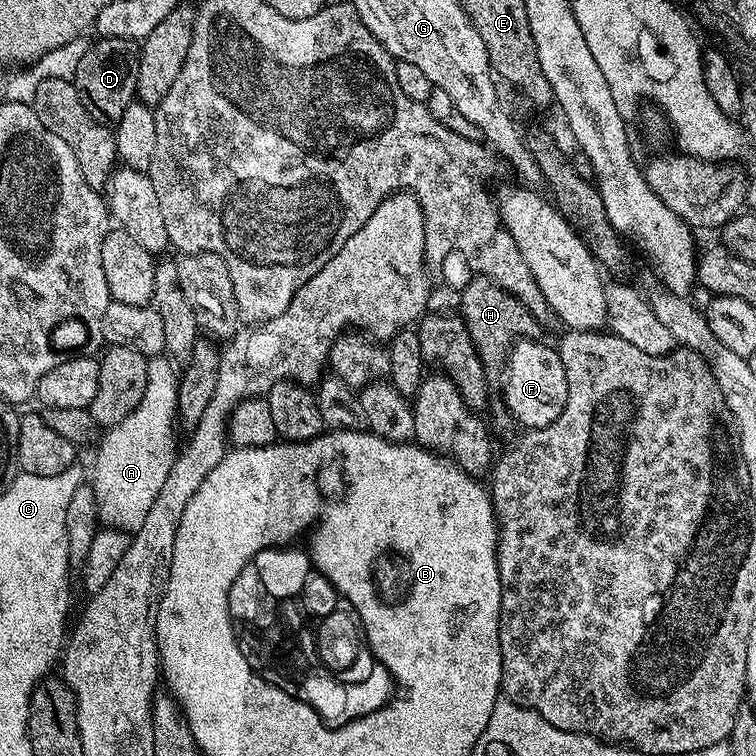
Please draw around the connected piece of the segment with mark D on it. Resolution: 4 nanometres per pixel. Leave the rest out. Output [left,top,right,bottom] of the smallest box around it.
[74,36,139,126]

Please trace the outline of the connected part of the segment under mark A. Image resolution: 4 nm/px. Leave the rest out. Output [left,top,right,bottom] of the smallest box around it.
[90,355,180,534]

